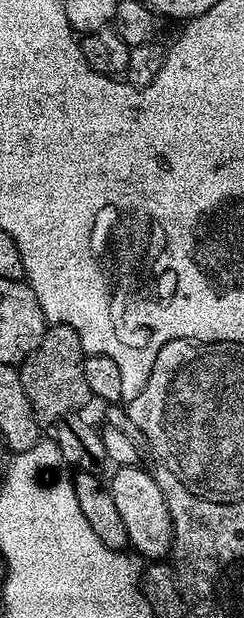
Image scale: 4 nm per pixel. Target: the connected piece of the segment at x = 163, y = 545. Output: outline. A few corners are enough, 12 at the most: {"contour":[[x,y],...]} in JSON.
{"contour":[[115,470],[110,488],[128,544],[160,563],[172,552],[170,507],[151,472]]}

